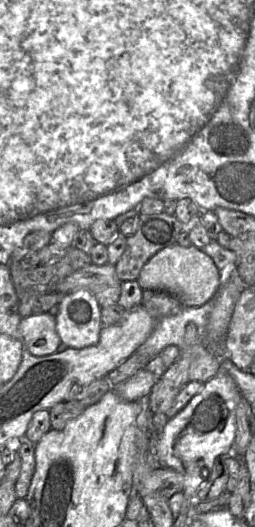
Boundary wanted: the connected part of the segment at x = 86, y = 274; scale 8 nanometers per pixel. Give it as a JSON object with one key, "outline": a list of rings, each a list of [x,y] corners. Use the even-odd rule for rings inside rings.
{"outline":[[[89,264],[65,278],[54,293],[68,294],[77,289],[89,290],[102,308],[116,305],[122,287],[113,264]]]}

